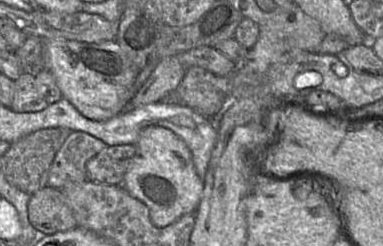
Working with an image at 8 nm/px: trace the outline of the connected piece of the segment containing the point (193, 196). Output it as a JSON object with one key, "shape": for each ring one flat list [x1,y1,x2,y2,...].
{"shape":[[148,126,142,130,135,144,137,155,121,185,147,206,153,224,168,226,181,216,196,212,203,195,204,179,196,172,186,143,166,128]]}

